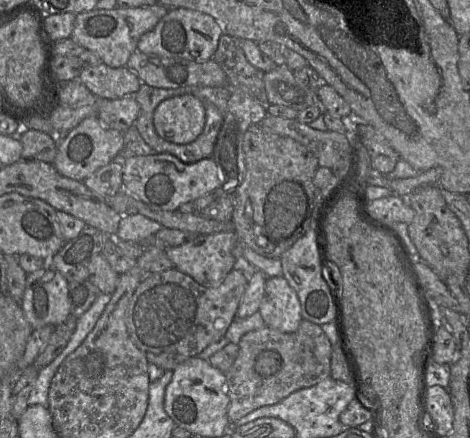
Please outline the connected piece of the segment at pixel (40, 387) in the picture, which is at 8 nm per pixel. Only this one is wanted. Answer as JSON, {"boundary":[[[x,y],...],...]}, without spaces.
{"boundary":[[[85,316],[82,319],[77,317],[76,329],[64,350],[51,363],[39,370],[35,385],[28,397],[28,405],[40,404],[46,408],[49,407],[48,393],[51,380],[65,358],[79,347],[78,343],[80,341],[78,339],[85,331],[85,326],[88,323],[88,321],[84,320]]]}

